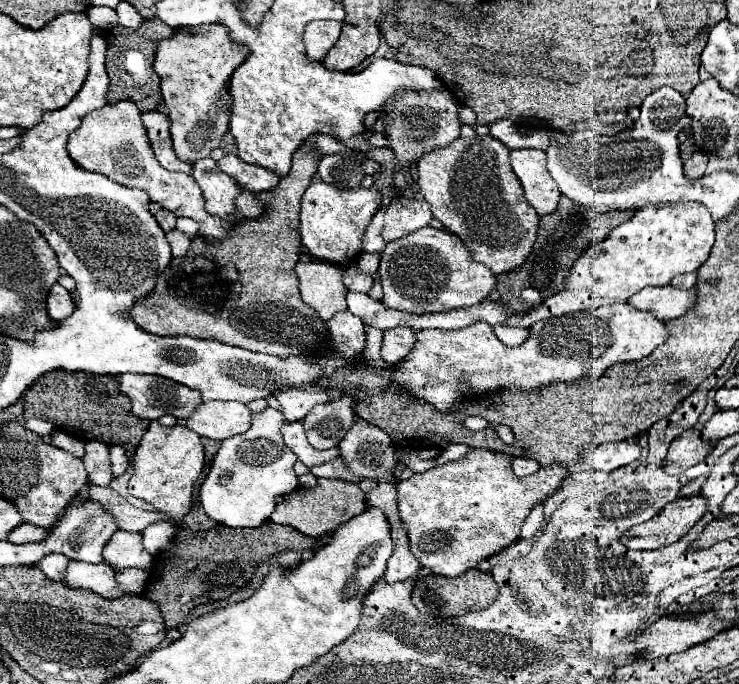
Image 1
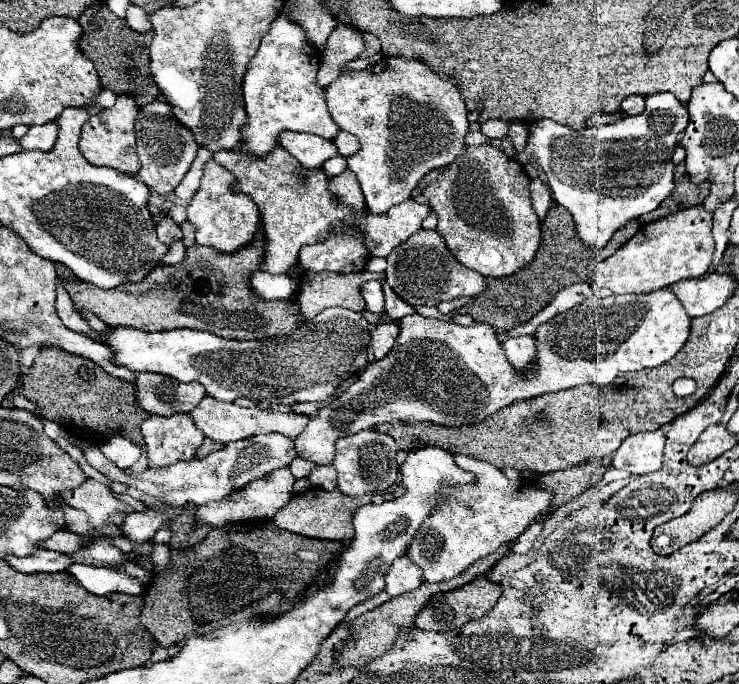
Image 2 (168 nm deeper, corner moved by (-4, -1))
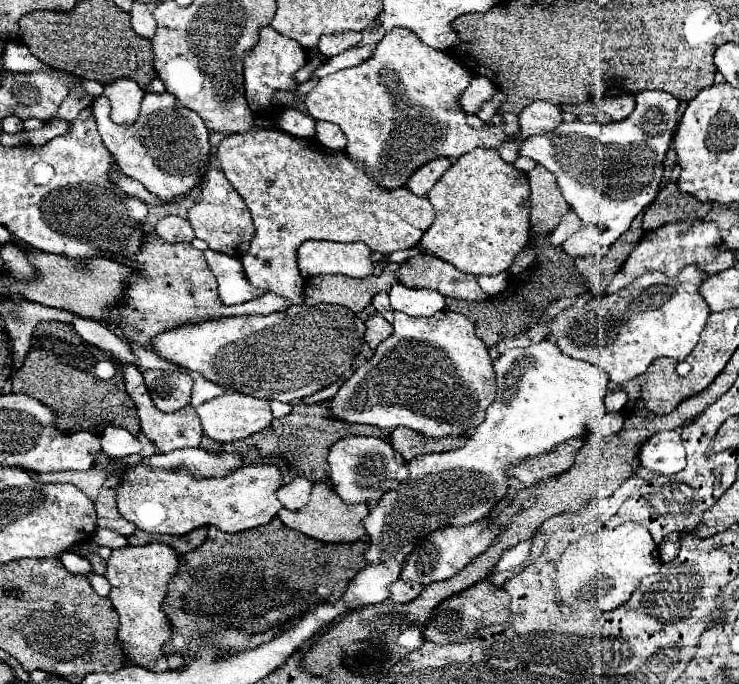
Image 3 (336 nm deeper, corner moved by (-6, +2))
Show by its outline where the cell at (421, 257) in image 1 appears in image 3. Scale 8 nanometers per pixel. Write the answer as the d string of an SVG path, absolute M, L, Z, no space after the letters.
M418 255L418 257L408 259L406 263L400 265L398 279L400 279L400 283L406 283L408 287L436 289L444 297L466 299L466 301L488 299L488 293L484 293L480 289L474 275L454 269L454 265L450 265L438 257Z

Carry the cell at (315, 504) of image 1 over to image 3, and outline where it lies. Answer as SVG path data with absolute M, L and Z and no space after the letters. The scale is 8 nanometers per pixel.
M318 483L312 487L310 501L306 507L298 511L288 511L288 509L278 511L278 517L286 527L300 531L306 537L312 537L322 543L354 543L366 537L366 529L362 523L366 515L368 515L368 505L346 505L326 483Z

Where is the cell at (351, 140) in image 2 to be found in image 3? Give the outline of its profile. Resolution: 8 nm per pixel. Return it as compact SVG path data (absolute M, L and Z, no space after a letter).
M316 121L316 139L330 149L346 147L346 135L342 133L342 129L328 121Z

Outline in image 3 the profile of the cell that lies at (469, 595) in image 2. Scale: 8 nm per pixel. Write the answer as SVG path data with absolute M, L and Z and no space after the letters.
M488 579L480 581L478 585L442 601L438 605L438 609L434 609L432 619L424 631L424 639L446 645L446 643L464 643L470 637L474 637L474 633L486 625L500 625L508 619L508 609L510 601L508 601L508 593L496 585L490 585Z

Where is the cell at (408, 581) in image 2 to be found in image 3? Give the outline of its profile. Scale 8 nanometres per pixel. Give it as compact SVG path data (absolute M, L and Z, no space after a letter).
M398 579L396 583L390 585L390 593L392 593L390 599L394 603L408 603L408 601L416 599L420 595L420 591L422 591L422 585L414 585L414 583L406 583L406 581Z

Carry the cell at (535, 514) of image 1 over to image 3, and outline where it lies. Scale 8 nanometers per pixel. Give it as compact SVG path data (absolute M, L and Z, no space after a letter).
M522 541L514 547L510 547L508 551L502 553L498 565L496 565L496 571L510 571L510 569L516 569L518 565L522 565L526 561L530 553L530 541Z

